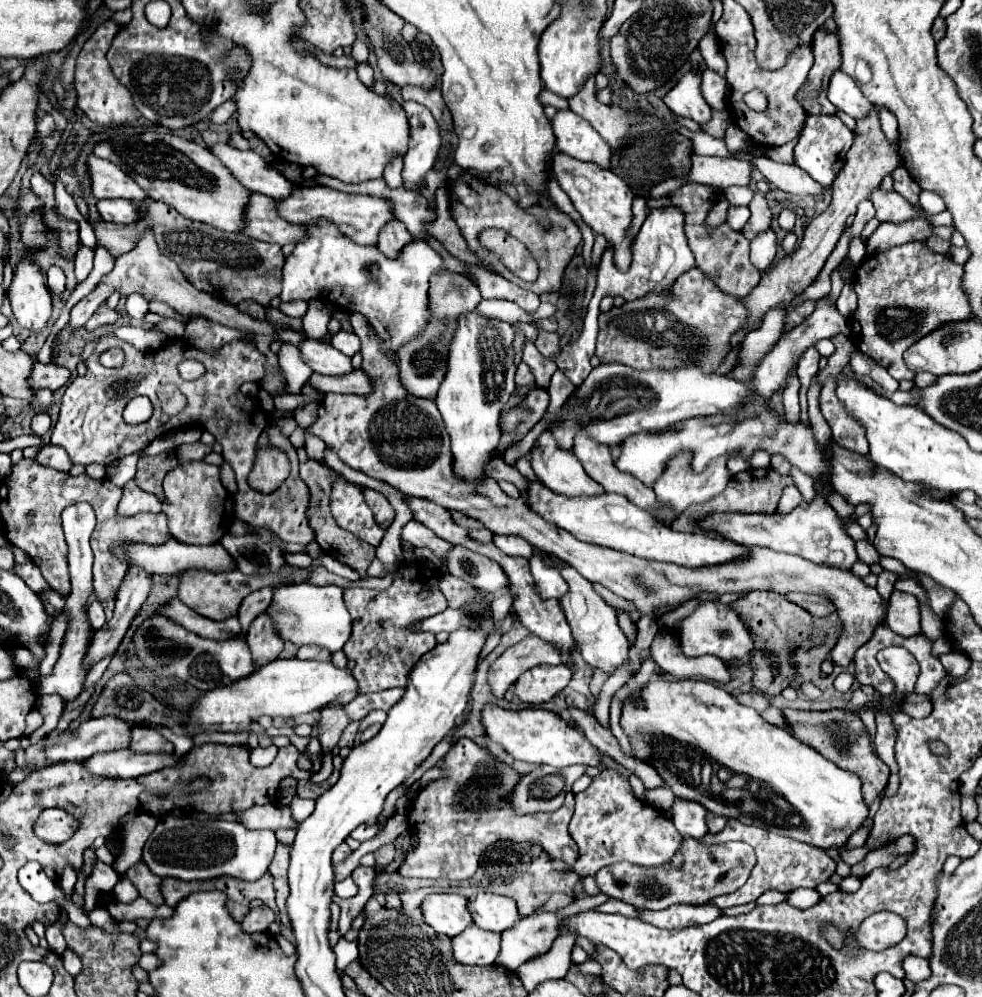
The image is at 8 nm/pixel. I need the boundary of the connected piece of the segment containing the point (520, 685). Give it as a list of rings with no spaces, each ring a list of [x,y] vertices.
[[[538,665],[520,675],[514,685],[514,695],[520,703],[542,705],[556,697],[572,679],[572,673],[564,665]]]

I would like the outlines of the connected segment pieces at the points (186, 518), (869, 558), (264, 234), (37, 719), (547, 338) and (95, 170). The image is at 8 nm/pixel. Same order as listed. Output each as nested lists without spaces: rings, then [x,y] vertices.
[[[188,461],[172,469],[164,479],[166,499],[162,513],[168,517],[170,535],[190,545],[214,545],[218,543],[234,523],[234,499],[220,483],[220,469],[204,461]]]
[[[858,541],[856,543],[856,551],[858,551],[858,559],[862,559],[864,563],[872,565],[872,563],[878,563],[878,551],[874,549],[874,545],[870,541]]]
[[[252,193],[250,205],[246,207],[244,223],[246,223],[244,233],[248,237],[254,237],[266,243],[288,245],[288,243],[302,241],[302,237],[306,237],[306,227],[288,223],[282,217],[278,217],[274,199],[262,193]]]
[[[34,709],[34,711],[30,711],[28,713],[28,717],[26,717],[26,729],[24,729],[24,735],[26,737],[30,737],[40,725],[44,723],[44,717],[40,715],[40,711],[38,709]]]
[[[540,331],[540,337],[536,341],[536,347],[538,351],[544,355],[544,357],[554,357],[558,355],[560,351],[560,345],[558,345],[560,337],[556,333],[546,333],[546,331]]]
[[[94,155],[88,159],[88,165],[96,199],[128,199],[132,203],[148,201],[146,191],[130,175],[118,169],[118,165]]]

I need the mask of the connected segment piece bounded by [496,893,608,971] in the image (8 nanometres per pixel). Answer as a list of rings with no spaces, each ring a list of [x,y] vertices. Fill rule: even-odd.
[[[604,893],[592,895],[592,897],[590,897],[590,895],[584,895],[584,897],[574,899],[570,905],[566,905],[566,907],[560,909],[560,911],[554,911],[554,913],[550,913],[550,911],[536,911],[536,913],[532,913],[530,917],[520,919],[510,931],[504,931],[504,933],[502,933],[502,953],[498,955],[496,963],[502,965],[502,967],[506,967],[506,969],[512,969],[512,971],[514,971],[514,969],[518,969],[522,963],[526,963],[528,959],[548,953],[550,947],[552,947],[552,943],[554,943],[554,939],[558,937],[558,921],[566,921],[566,917],[574,917],[574,913],[582,913],[582,909],[594,909],[594,907],[606,903],[606,899],[608,899],[608,897],[606,897]]]

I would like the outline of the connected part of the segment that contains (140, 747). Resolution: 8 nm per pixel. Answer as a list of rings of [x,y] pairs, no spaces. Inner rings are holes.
[[[132,729],[130,749],[134,751],[172,751],[174,745],[160,733],[144,733],[144,729]]]

